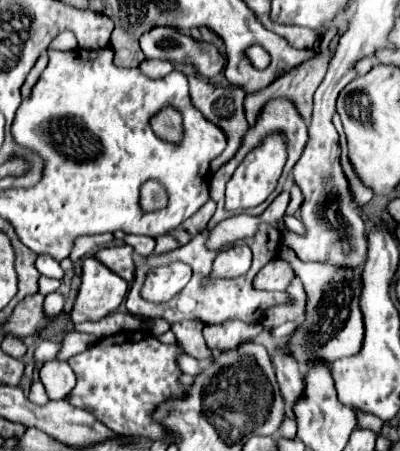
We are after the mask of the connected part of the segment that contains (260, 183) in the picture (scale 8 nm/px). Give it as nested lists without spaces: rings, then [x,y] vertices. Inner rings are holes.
[[[272,135],[260,147],[256,147],[240,163],[240,167],[234,171],[232,179],[226,185],[226,209],[228,211],[244,211],[244,209],[252,209],[252,207],[264,203],[266,197],[276,189],[276,183],[280,179],[286,157],[288,157],[286,143],[284,143],[284,139],[280,135]]]

